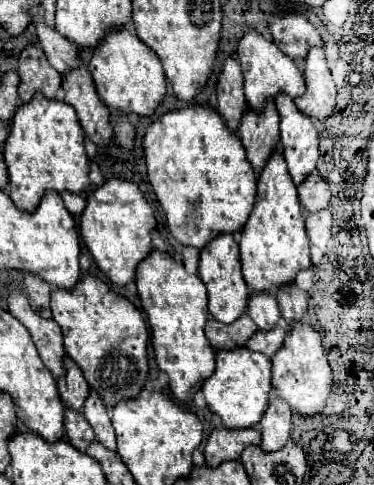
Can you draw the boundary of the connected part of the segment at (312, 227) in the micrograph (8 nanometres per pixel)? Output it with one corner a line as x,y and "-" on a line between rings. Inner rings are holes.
329,210
317,212
317,214
307,214
305,218
307,224
307,236
311,240
313,246
317,246
319,250
327,252
329,244
331,244
331,230
333,230
333,218

